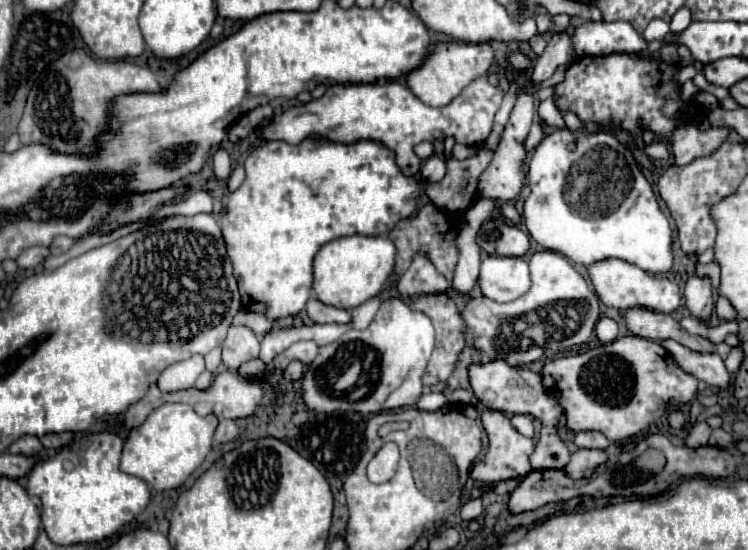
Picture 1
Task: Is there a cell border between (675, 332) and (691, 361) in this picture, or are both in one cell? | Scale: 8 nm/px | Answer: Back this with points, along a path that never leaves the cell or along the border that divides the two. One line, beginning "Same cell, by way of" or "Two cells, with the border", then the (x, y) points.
Two cells, with the border (661, 343), (662, 341), (668, 340), (679, 342), (679, 344), (686, 346), (689, 350), (700, 352), (701, 354), (718, 354), (722, 359), (724, 359)

